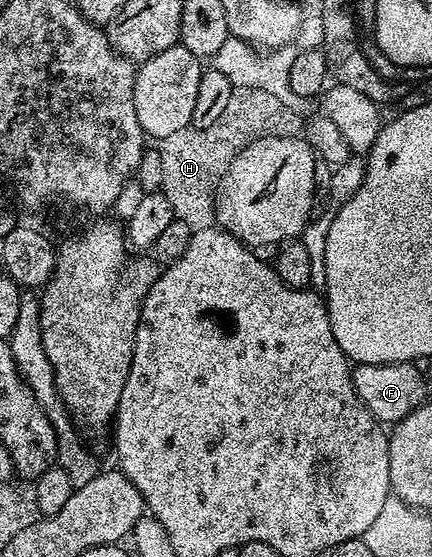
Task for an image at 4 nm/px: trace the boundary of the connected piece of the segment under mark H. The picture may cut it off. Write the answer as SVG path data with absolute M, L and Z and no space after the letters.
M232 87L228 105L219 119L208 128L187 127L160 139L162 193L169 200L175 218L189 224L192 231L208 229L215 222L217 183L229 165L249 144L269 135L298 137L303 118L294 107L287 106L274 94L263 89Z

